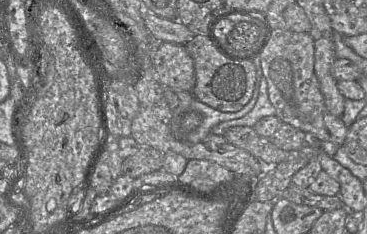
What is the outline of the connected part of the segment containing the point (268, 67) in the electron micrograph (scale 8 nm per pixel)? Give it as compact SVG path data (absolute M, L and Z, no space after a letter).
M273 30L258 58L267 81L269 100L276 110L275 116L282 123L310 133L321 142L343 145L348 128L342 118L332 115L326 108L314 72L315 47L311 35L289 30Z

